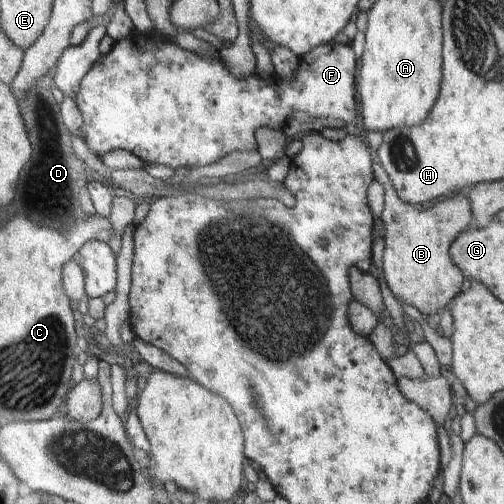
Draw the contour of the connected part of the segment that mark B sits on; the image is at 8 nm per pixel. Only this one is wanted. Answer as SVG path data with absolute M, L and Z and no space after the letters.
M374 160L372 164L374 180L383 187L384 203L379 220L382 222L381 236L383 237L384 248L382 253L382 273L383 280L389 288L393 298L403 304L413 306L423 317L430 314L439 314L446 309L452 298L459 293L459 287L463 282L463 273L452 263L448 255L448 248L451 241L472 223L472 214L469 201L463 196L462 192L451 194L435 202L431 208L417 208L412 204L402 201L395 192L387 173L383 167Z

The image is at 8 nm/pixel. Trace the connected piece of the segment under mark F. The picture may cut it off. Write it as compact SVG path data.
M135 30L123 40L116 41L111 51L101 56L99 62L87 72L74 102L83 119L81 138L95 156L125 149L141 157L146 164L157 163L173 168L205 166L233 151L255 150L255 129L260 126L282 129L295 110L305 112L311 118L355 120L357 106L353 99L353 72L355 55L351 46L331 41L302 54L290 79L283 80L272 74L267 81L263 81L253 74L241 80L233 78L219 58L203 60L200 55L185 56L185 49L166 35L158 31L142 33Z

